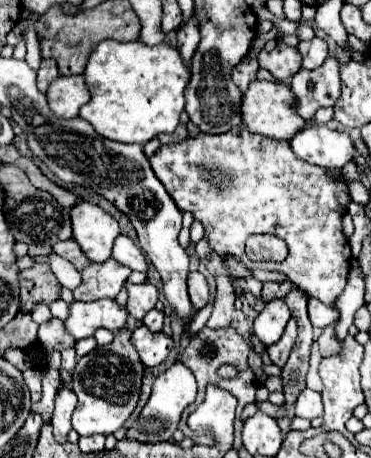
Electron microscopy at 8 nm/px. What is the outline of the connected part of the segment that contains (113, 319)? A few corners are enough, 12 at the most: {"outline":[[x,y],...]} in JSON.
{"outline":[[113,299],[73,301],[65,329],[85,339],[97,327],[119,331],[129,313]]}

